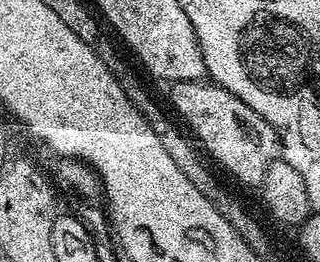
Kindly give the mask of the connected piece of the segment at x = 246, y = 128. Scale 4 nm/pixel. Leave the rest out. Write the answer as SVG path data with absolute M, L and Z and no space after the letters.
M209 80L176 81L169 89L171 107L182 116L181 124L193 134L209 160L219 170L227 169L240 184L261 186L267 167L280 153L278 132L252 107Z

